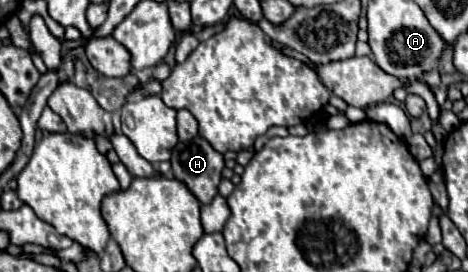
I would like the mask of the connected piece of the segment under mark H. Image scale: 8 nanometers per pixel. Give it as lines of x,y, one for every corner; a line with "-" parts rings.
194,137
192,141
178,143
172,151
170,163
174,177
184,181
200,203
208,205
218,195
224,159
206,139

